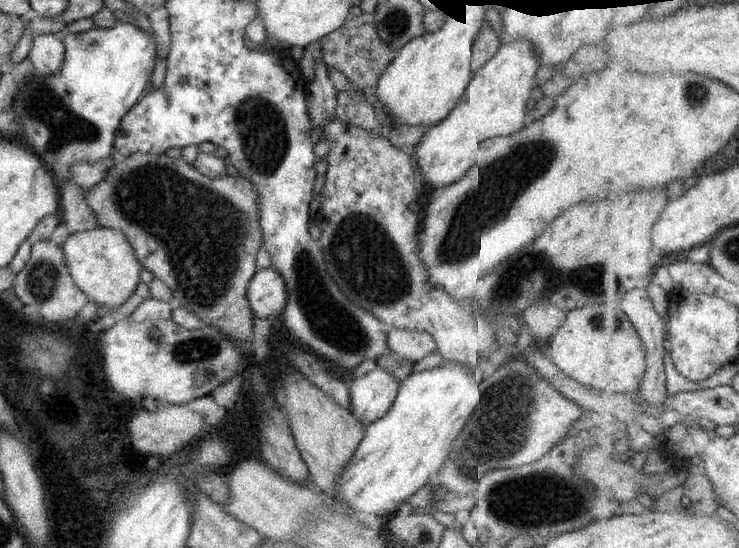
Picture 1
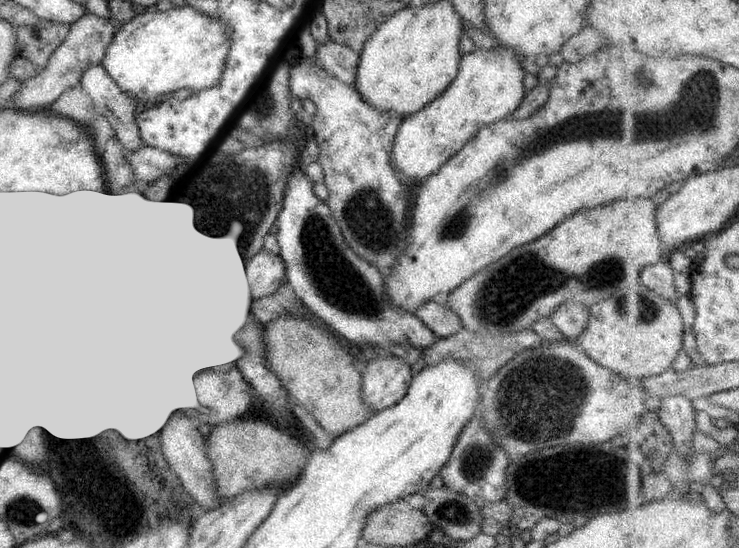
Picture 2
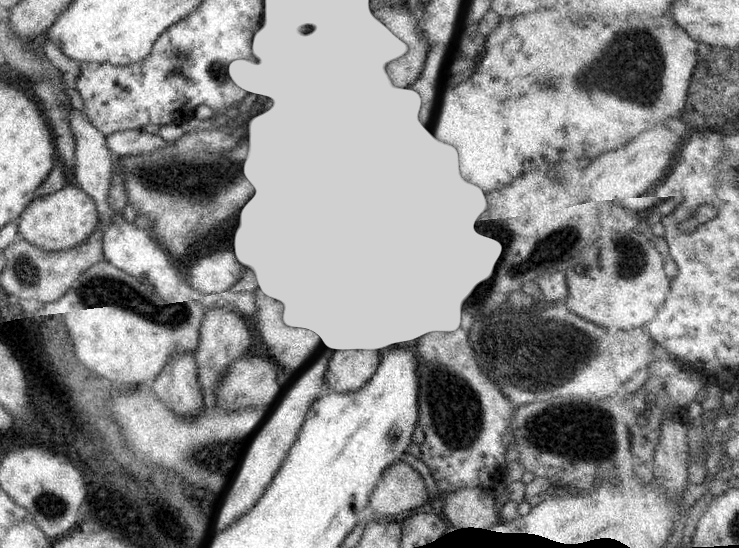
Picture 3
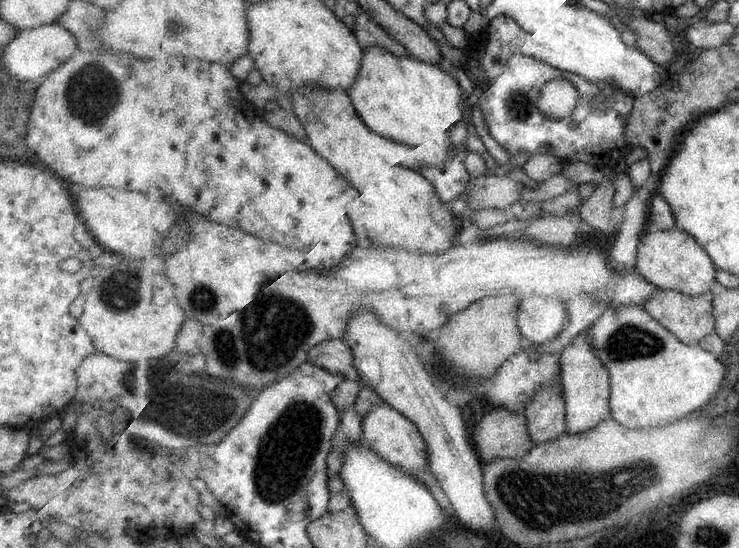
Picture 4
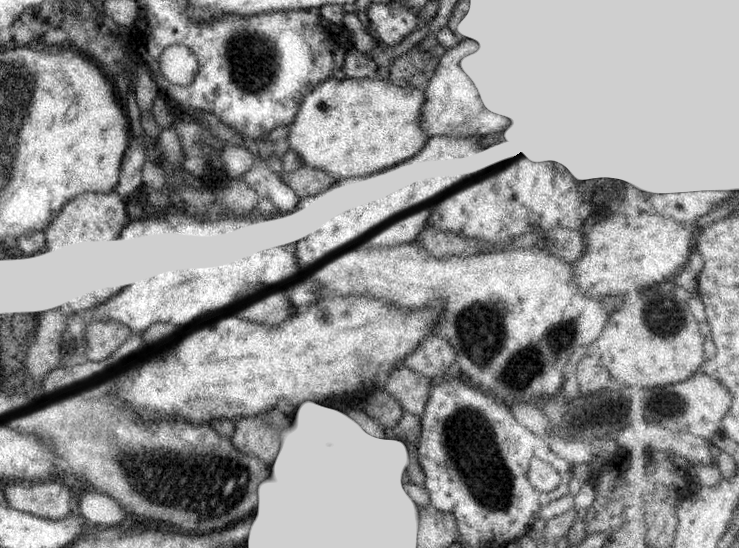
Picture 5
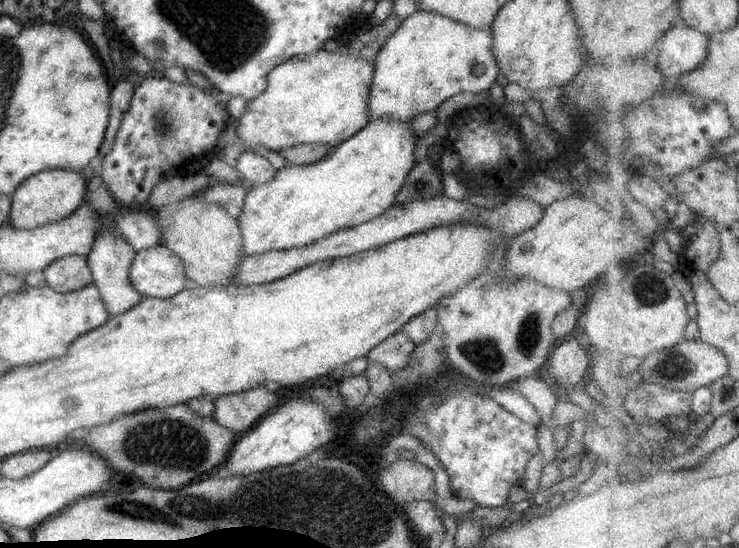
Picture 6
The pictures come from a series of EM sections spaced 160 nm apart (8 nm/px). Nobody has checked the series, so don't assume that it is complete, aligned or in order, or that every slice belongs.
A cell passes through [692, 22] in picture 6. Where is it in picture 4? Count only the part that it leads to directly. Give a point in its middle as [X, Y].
[26, 1]

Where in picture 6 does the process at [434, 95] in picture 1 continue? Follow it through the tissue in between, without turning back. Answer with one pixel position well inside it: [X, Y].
[319, 99]

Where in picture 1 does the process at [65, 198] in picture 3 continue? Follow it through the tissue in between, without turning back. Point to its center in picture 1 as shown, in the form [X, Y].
[103, 264]

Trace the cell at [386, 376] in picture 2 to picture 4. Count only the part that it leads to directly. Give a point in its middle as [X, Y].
[396, 439]

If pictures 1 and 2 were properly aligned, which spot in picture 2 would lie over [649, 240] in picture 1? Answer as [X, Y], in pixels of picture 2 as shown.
[667, 218]

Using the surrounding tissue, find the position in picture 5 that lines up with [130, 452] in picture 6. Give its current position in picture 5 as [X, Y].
[154, 490]

